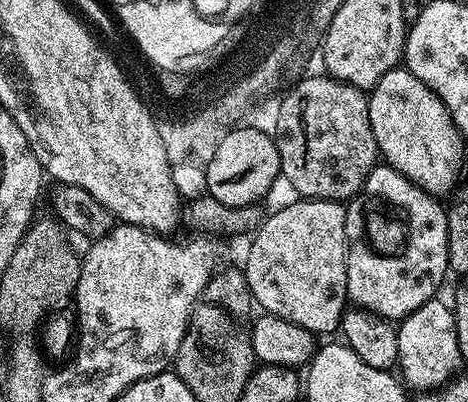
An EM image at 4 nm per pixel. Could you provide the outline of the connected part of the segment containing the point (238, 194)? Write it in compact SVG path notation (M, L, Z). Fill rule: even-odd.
M241 124L230 130L224 140L217 145L216 150L212 152L204 162L206 172L206 193L211 194L220 204L229 206L252 206L261 203L262 197L274 186L274 181L279 181L282 165L278 149L274 143L273 137L262 130L257 130L251 124Z

